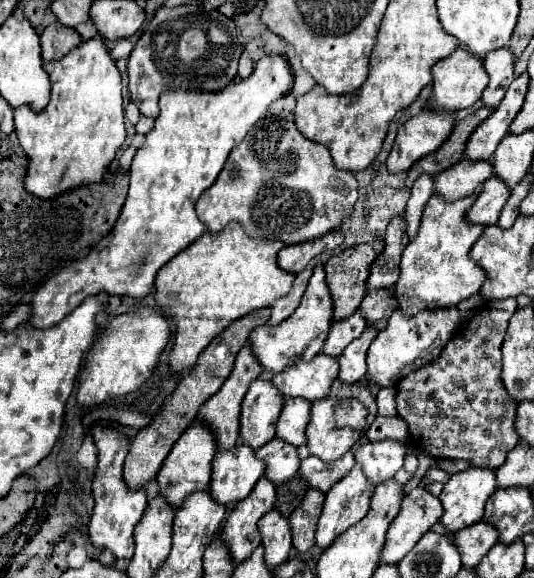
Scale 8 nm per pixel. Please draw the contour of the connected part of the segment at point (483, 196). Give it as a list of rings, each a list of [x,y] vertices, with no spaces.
[[[490,178],[484,182],[482,192],[476,196],[474,204],[470,206],[470,210],[466,212],[466,222],[468,224],[480,224],[480,226],[494,226],[504,200],[510,196],[506,184],[502,184],[502,180],[498,178]]]

